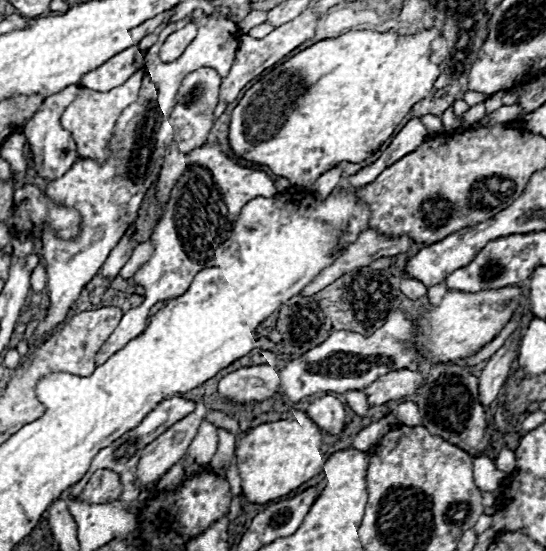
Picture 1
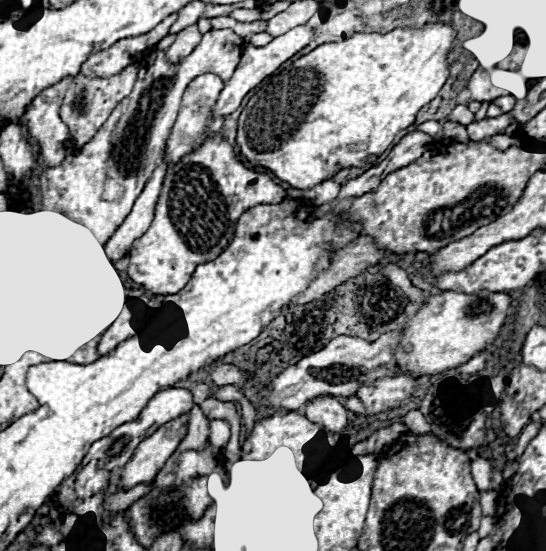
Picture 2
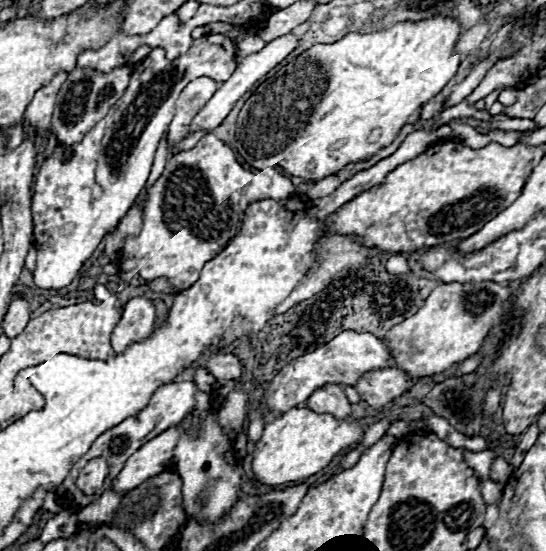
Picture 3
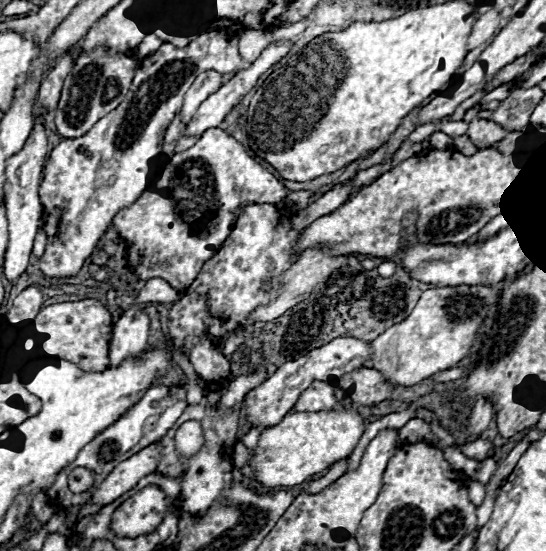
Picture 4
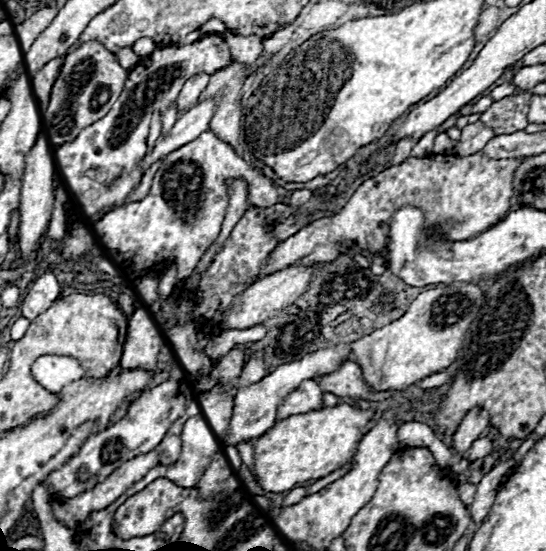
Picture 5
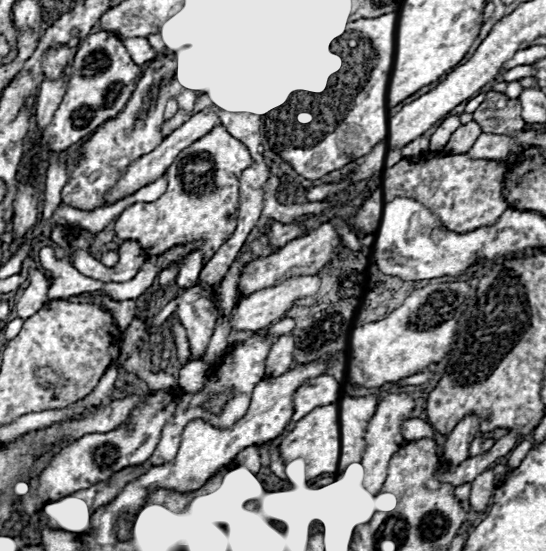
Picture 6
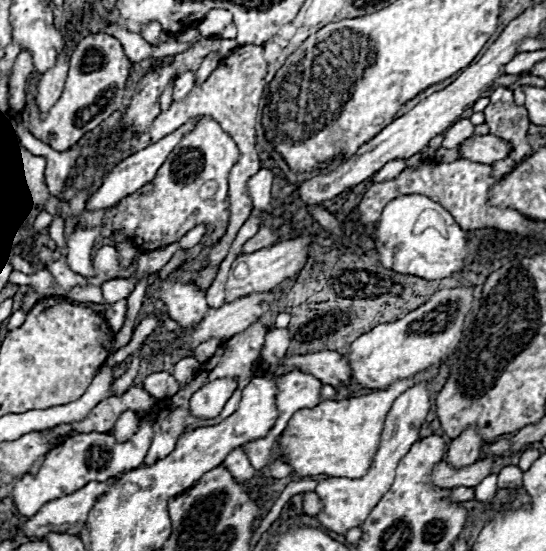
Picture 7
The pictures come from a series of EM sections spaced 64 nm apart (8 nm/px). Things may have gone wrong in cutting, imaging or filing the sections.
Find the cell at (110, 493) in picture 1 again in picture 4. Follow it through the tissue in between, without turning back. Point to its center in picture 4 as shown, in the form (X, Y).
(81, 480)

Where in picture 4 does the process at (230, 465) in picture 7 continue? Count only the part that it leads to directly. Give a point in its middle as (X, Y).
(241, 453)

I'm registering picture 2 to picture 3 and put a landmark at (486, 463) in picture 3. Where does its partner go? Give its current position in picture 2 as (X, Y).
(479, 468)

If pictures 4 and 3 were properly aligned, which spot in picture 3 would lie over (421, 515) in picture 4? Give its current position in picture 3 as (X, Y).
(428, 510)

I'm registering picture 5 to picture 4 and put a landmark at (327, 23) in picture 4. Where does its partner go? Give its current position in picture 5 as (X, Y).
(323, 25)

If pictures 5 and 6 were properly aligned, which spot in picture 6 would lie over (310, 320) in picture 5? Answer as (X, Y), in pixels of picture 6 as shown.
(330, 319)

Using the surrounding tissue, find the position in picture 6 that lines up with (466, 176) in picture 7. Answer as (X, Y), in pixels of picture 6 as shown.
(456, 175)

